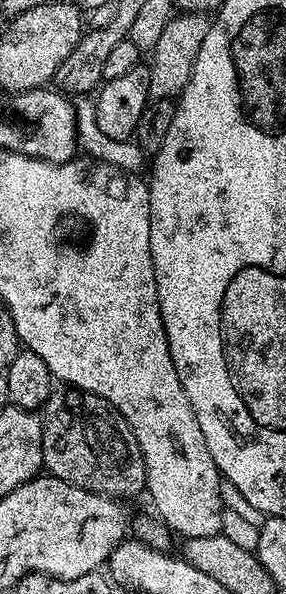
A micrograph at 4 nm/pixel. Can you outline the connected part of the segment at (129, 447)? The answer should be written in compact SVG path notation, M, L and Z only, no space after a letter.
M63 386L48 398L43 421L43 468L78 488L128 498L147 487L145 462L135 432L111 405L80 388Z

